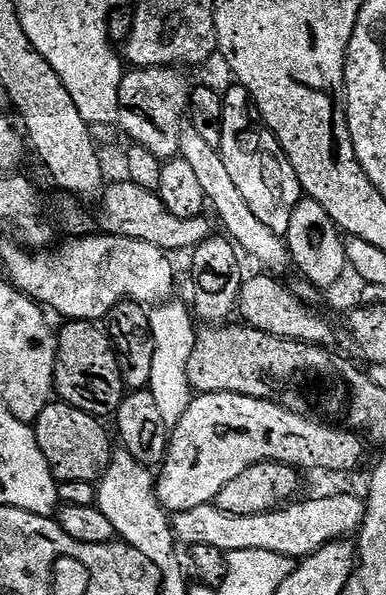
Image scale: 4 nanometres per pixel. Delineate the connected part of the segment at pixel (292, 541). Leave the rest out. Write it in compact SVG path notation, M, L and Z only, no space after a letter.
M335 493L332 497L315 497L312 501L295 504L257 515L229 515L214 503L193 507L174 514L175 539L180 546L217 547L226 554L233 551L273 551L277 555L302 559L331 541L350 538L363 523L365 501L362 496Z

